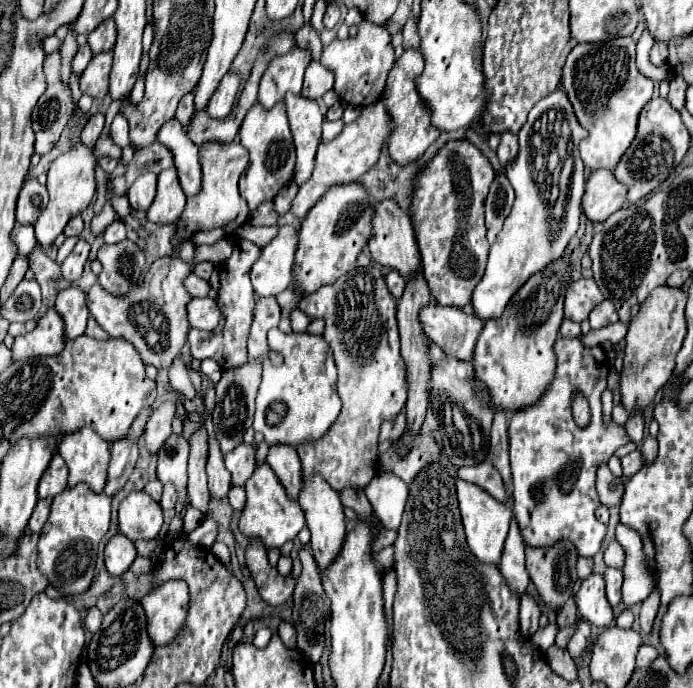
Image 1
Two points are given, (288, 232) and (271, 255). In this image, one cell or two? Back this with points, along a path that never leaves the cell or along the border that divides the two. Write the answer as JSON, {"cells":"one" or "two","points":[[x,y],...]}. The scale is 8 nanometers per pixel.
{"cells":"one","points":[[285,247]]}

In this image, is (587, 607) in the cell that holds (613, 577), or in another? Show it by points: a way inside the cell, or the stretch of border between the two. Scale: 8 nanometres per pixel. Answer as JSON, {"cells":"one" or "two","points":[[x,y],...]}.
{"cells":"two","points":[[603,575],[605,581],[605,592],[608,601],[610,602],[610,605],[612,605],[612,607],[616,609]]}

